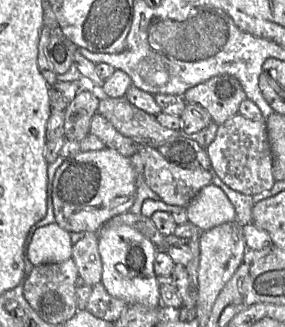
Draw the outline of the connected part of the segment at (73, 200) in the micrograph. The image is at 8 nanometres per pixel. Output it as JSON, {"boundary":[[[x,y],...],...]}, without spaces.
{"boundary":[[[108,147],[66,158],[52,182],[55,223],[68,232],[98,232],[109,219],[129,212],[136,198],[136,177],[130,157]]]}

